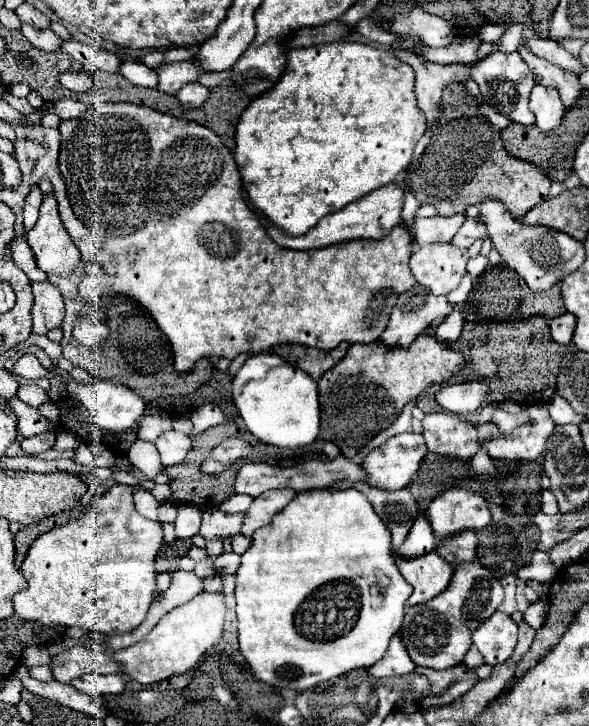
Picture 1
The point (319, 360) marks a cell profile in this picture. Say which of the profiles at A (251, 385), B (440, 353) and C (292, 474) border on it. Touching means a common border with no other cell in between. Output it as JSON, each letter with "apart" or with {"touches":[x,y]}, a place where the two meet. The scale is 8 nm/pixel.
{"A":{"touches":[294,365]},"B":{"touches":[335,364]},"C":"apart"}

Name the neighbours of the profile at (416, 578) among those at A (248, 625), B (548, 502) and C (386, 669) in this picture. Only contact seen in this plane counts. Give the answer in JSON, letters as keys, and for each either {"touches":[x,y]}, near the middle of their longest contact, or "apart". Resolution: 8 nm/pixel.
{"A":{"touches":[403,578]},"B":"apart","C":"apart"}

